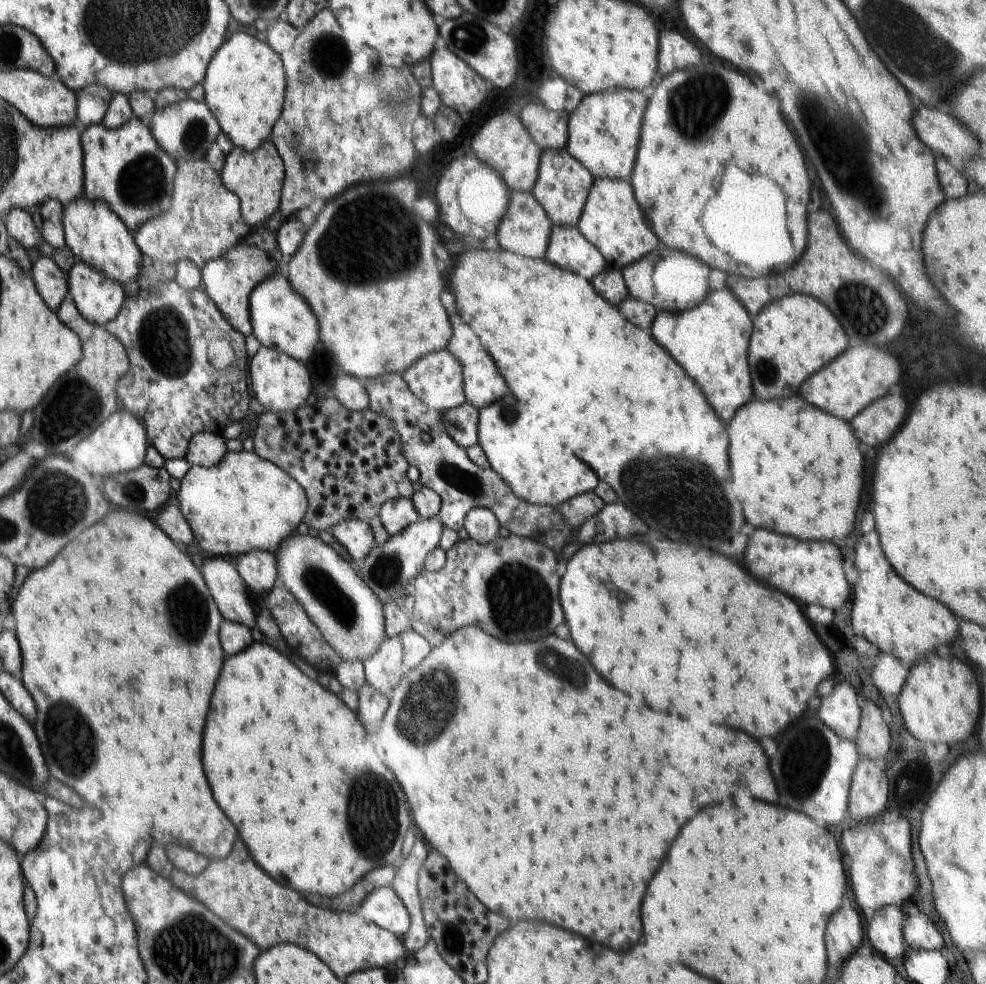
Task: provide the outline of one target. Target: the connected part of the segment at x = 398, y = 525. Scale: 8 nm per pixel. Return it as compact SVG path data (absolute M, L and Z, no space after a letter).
M408 498L386 501L380 508L378 518L390 536L397 535L409 524L414 524L421 519L414 503Z

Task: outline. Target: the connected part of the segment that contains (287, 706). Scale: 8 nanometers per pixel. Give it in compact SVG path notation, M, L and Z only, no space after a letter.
M252 642L242 652L232 656L224 655L222 664L222 674L216 682L216 690L212 696L210 704L210 714L206 720L206 730L204 730L204 744L202 744L202 762L204 770L210 782L210 788L214 792L214 798L218 800L218 806L226 810L226 816L236 824L239 836L246 842L248 850L252 852L254 862L270 874L270 878L276 884L293 888L299 893L311 897L313 895L333 896L344 895L350 891L370 868L382 866L382 864L394 864L402 854L402 844L404 836L410 826L410 806L406 802L406 796L398 784L398 780L392 776L392 772L382 764L383 751L378 748L377 743L367 736L366 731L362 731L362 724L358 722L358 712L350 712L346 708L341 697L328 692L322 684L316 680L310 680L304 676L289 658L281 652L272 648L268 643Z

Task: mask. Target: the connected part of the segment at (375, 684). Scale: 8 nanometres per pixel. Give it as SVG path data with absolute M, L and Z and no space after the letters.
M386 637L380 644L378 652L363 662L367 683L380 692L382 696L391 698L392 691L405 673L403 666L403 648L399 637Z

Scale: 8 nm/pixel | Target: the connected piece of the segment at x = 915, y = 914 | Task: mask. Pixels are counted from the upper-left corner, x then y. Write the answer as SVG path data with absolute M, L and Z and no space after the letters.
M910 902L902 906L903 913L903 937L914 951L917 950L937 950L944 946L944 939L934 922L916 910Z

